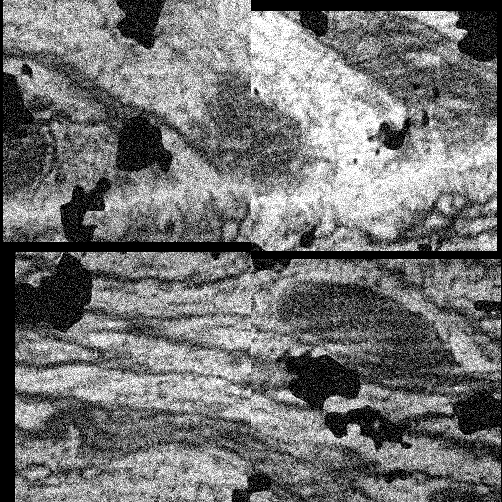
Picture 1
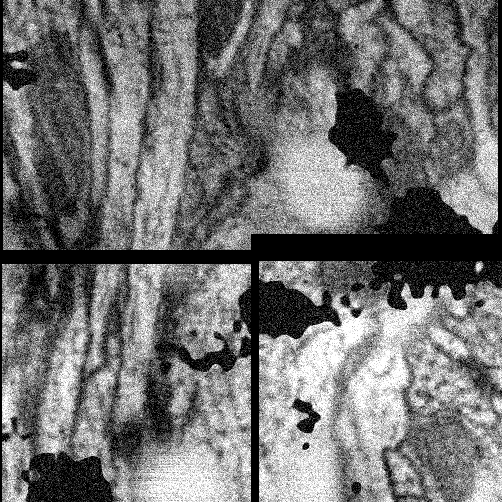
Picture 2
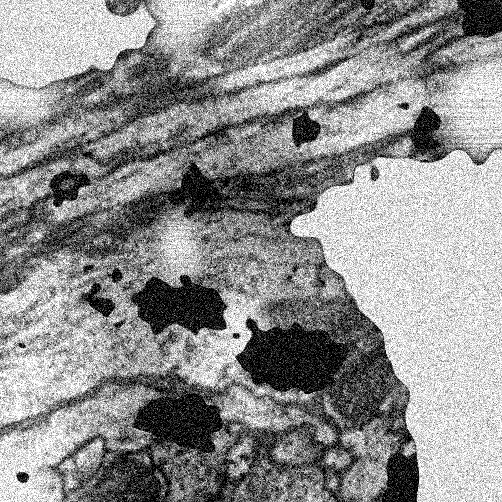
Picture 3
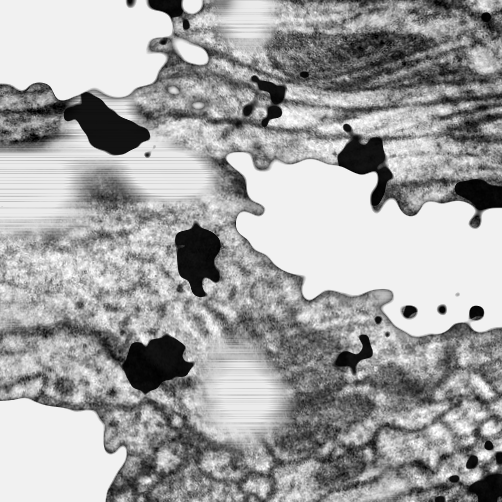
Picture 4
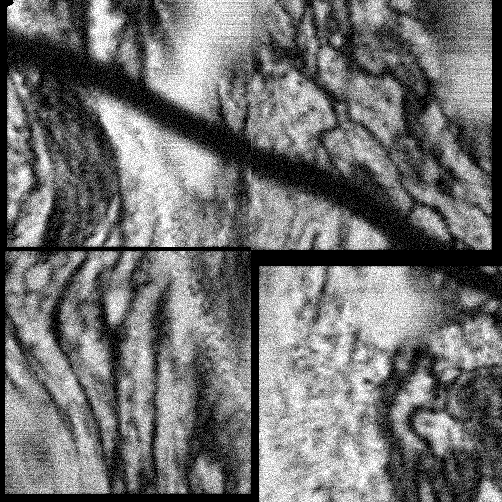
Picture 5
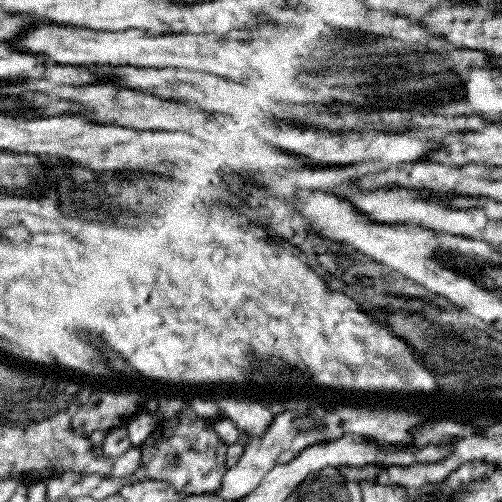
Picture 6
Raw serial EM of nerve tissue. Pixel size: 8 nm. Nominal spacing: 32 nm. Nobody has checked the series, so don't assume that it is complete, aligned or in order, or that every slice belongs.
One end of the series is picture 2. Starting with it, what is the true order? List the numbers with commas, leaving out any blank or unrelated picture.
2, 3, 4, 1, 6, 5

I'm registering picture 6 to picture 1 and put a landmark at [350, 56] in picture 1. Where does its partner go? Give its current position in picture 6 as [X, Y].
[363, 306]

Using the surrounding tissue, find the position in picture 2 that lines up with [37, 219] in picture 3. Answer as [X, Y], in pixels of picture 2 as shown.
[130, 456]

